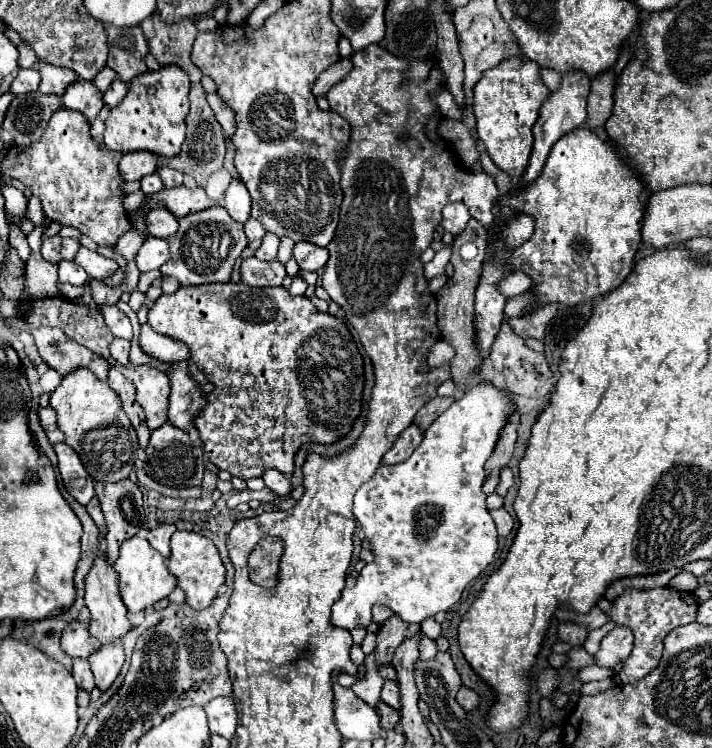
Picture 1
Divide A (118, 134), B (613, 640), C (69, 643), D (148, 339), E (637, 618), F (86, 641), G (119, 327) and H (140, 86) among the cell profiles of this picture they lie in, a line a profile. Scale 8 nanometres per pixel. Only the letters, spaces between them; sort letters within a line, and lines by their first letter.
A H
B
C F
D
E
G

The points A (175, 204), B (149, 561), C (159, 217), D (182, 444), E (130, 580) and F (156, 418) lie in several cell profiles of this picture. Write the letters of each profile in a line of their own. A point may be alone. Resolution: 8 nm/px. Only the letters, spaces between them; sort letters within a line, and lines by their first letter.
A
B E
C
D
F

